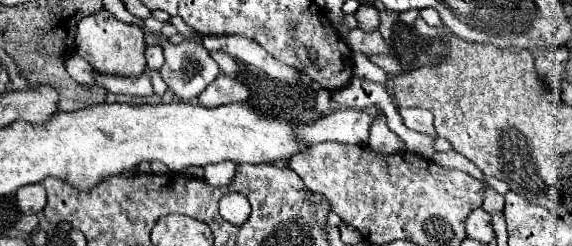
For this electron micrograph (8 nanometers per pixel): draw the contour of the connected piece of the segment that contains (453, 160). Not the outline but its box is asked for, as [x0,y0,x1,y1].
[433,150,483,180]

